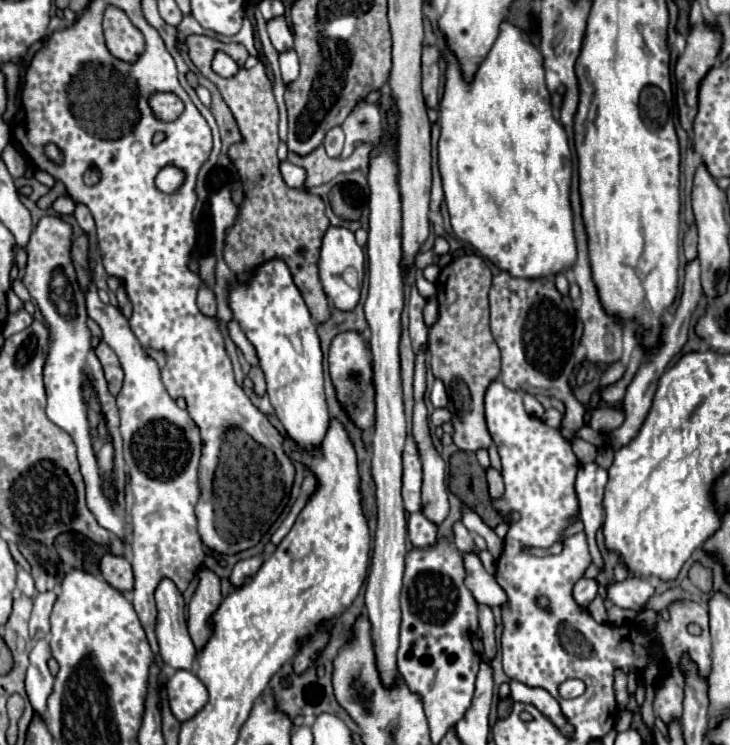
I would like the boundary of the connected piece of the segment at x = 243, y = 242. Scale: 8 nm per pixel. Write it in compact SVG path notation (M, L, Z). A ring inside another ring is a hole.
M190 34L186 36L186 46L188 46L188 56L194 62L194 66L222 94L242 134L242 142L232 144L228 150L228 158L238 170L246 196L240 204L236 222L226 230L226 244L224 244L226 264L230 266L234 274L244 278L246 272L250 272L254 266L262 264L264 260L282 258L288 264L294 284L302 292L302 298L308 304L312 318L316 322L326 322L328 320L328 298L318 278L318 256L320 256L324 232L330 226L330 222L324 214L322 198L314 194L306 194L304 190L292 190L282 180L280 160L276 156L276 150L280 144L278 106L274 102L272 82L266 76L264 64L258 62L258 66L254 66L252 70L246 70L244 62L248 58L248 52L242 44L224 44L210 36ZM216 50L226 52L234 62L238 62L238 72L232 78L222 78L210 68L212 56Z

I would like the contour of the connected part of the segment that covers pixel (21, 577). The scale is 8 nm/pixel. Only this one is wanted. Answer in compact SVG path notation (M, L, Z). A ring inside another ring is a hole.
M18 568L16 588L18 588L18 592L22 592L22 594L26 594L26 596L36 596L34 580L32 580L32 576L30 576L26 570L22 570L22 568Z

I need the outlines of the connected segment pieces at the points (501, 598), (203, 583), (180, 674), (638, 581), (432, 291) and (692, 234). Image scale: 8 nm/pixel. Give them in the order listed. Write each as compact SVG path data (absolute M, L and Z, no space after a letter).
M462 552L462 558L466 570L464 584L468 586L476 602L486 606L502 606L506 602L506 594L494 580L494 576L484 570L478 552Z
M200 566L196 576L200 582L188 604L188 632L194 646L202 648L208 636L212 634L208 620L212 612L218 608L222 594L220 594L220 578L212 570Z
M176 670L168 680L168 704L178 722L190 720L208 700L208 692L196 674Z
M630 576L624 582L618 582L614 586L606 588L608 600L620 608L642 612L646 602L654 596L654 586L648 578L636 578Z
M422 270L416 271L415 284L418 288L418 291L424 298L431 298L432 296L436 296L436 285L424 278Z
M690 226L686 236L684 236L684 256L686 256L686 262L692 262L696 260L696 226Z

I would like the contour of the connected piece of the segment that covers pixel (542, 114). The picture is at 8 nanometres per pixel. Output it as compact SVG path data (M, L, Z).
M504 20L494 46L470 82L462 76L460 60L450 46L444 50L444 62L438 168L454 234L516 278L542 278L564 272L576 260L570 208L572 154L566 130L554 120L550 110L550 92L544 82L540 50L530 44L518 26Z

